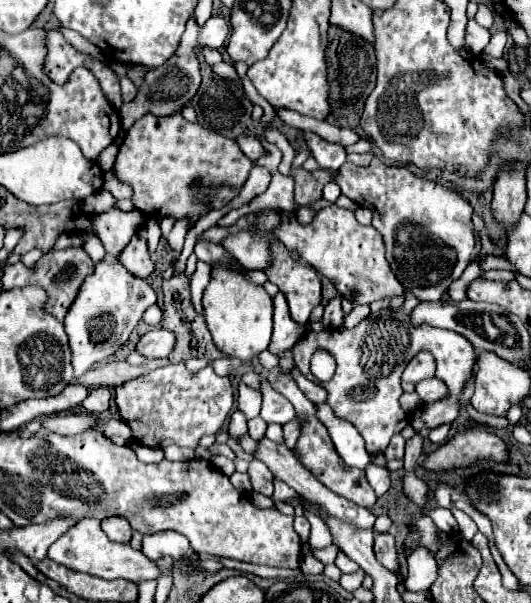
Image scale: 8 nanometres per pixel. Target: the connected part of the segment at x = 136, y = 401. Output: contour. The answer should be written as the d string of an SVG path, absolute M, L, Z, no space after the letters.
M170 364L118 386L114 400L120 408L120 418L130 424L138 444L150 448L176 444L194 450L204 434L216 434L222 428L232 408L234 394L230 380L220 378L212 366L190 374L184 364Z

